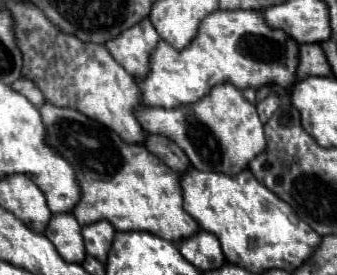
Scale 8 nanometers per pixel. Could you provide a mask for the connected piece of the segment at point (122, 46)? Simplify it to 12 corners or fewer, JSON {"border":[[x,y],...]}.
{"border":[[149,23],[121,31],[105,47],[127,73],[149,71],[159,35]]}

